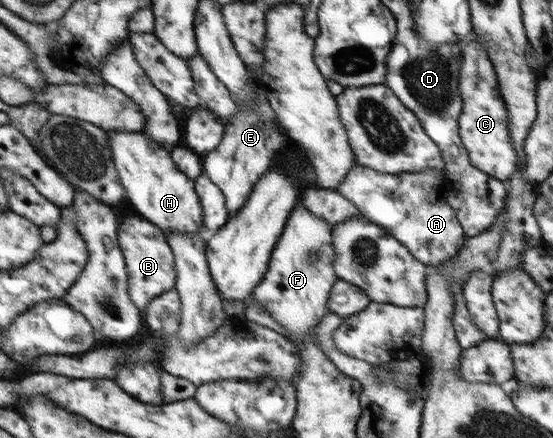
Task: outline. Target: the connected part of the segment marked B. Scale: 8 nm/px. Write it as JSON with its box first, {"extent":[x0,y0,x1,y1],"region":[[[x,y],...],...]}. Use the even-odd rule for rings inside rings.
{"extent":[118,213,178,313],"region":[[[137,213],[124,219],[121,217],[121,223],[118,225],[118,241],[126,259],[130,299],[134,305],[139,306],[142,313],[145,313],[155,297],[168,290],[174,290],[178,283],[178,267],[175,265],[174,251],[163,231]]]}

